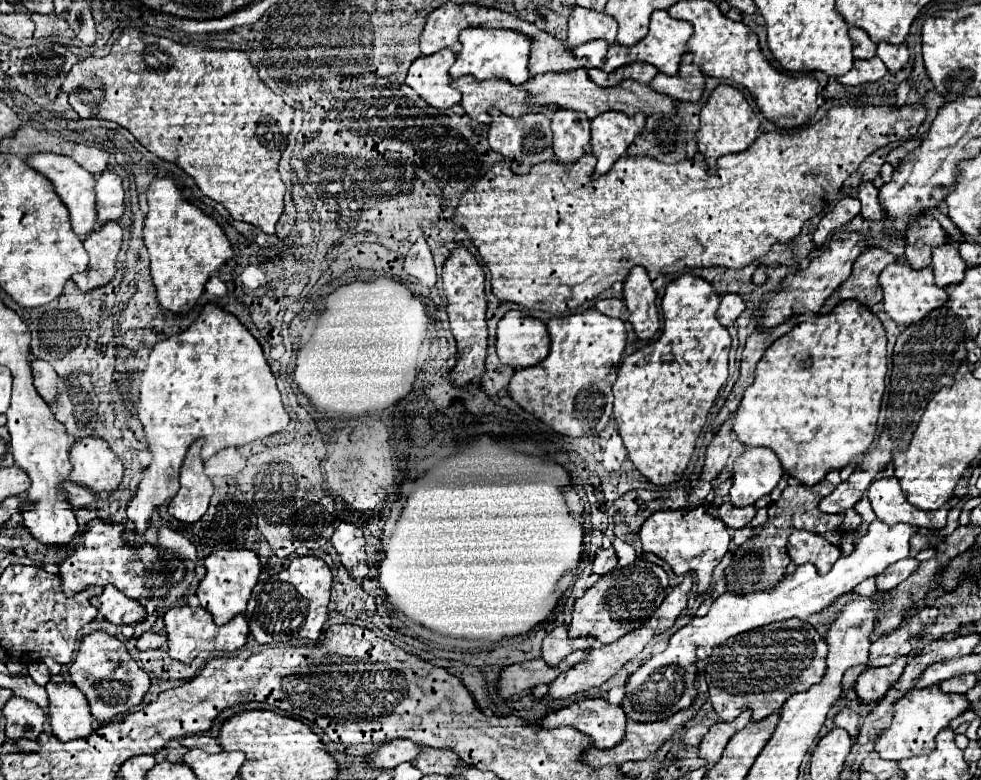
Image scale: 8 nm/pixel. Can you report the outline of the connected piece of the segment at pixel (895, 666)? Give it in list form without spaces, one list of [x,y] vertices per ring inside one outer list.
[[[899,657],[899,659],[895,659],[895,663],[891,663],[887,667],[863,671],[855,683],[855,693],[857,693],[859,701],[867,705],[867,703],[883,699],[883,695],[889,691],[889,687],[903,673],[905,663],[907,663],[907,657]]]

